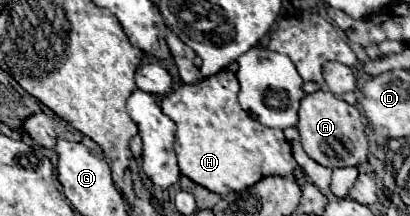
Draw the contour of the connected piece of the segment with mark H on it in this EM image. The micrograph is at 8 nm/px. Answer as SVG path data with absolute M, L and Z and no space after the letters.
M220 71L196 85L182 85L162 99L162 111L176 123L174 151L180 173L218 193L242 191L268 175L290 177L298 167L282 129L258 123L238 103L240 83L232 71Z

